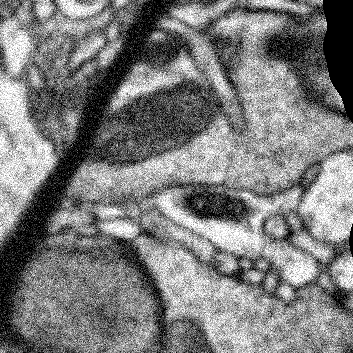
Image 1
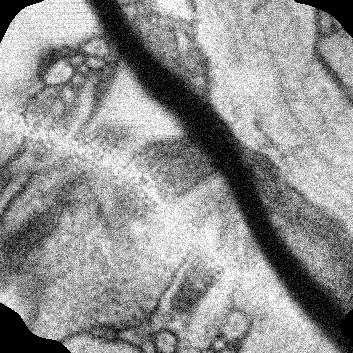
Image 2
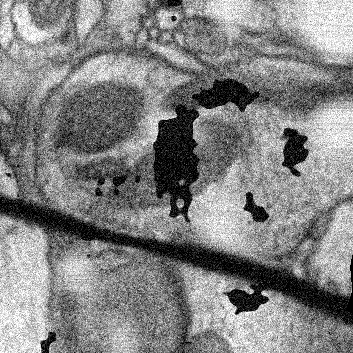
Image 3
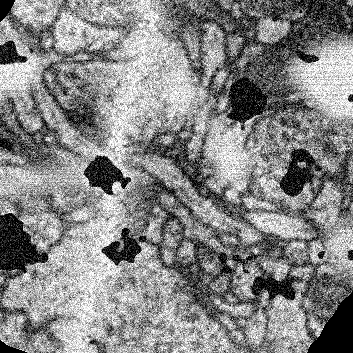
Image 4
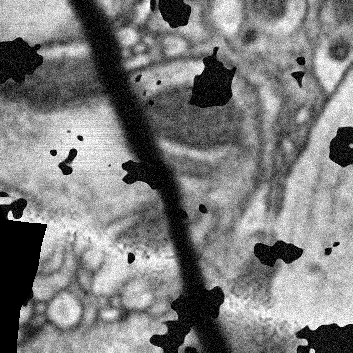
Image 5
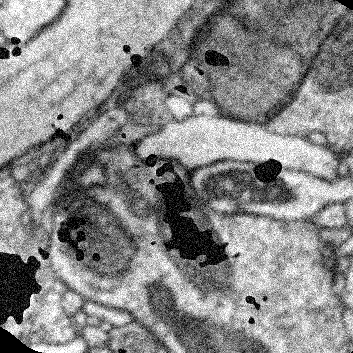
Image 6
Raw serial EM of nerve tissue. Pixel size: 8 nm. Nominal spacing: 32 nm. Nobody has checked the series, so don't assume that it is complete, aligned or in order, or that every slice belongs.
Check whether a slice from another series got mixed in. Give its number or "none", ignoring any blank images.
4

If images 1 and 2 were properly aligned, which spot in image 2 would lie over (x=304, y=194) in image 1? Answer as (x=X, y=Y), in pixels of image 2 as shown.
(x=122, y=341)

